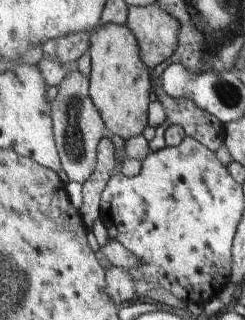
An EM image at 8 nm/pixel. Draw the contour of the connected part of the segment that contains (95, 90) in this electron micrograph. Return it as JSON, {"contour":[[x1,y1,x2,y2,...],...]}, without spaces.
{"contour":[[107,23,91,34,90,95,100,110,108,132,122,139,139,136,145,129,149,102,149,71,140,57,136,35,127,25]]}

